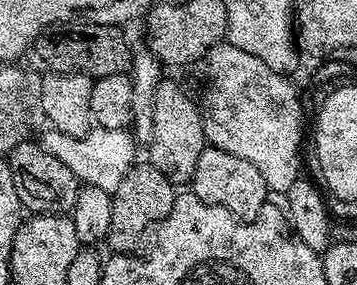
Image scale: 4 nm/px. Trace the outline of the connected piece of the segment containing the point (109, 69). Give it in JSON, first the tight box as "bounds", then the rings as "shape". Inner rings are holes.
{"bounds":[34,22,133,80],"shape":[[[61,22],[48,26],[34,43],[35,53],[40,53],[42,61],[48,65],[49,71],[57,74],[87,74],[95,80],[102,76],[118,76],[128,74],[132,69],[133,47],[128,47],[124,39],[125,31],[118,26],[103,26],[102,24],[90,24],[89,22]]]}

